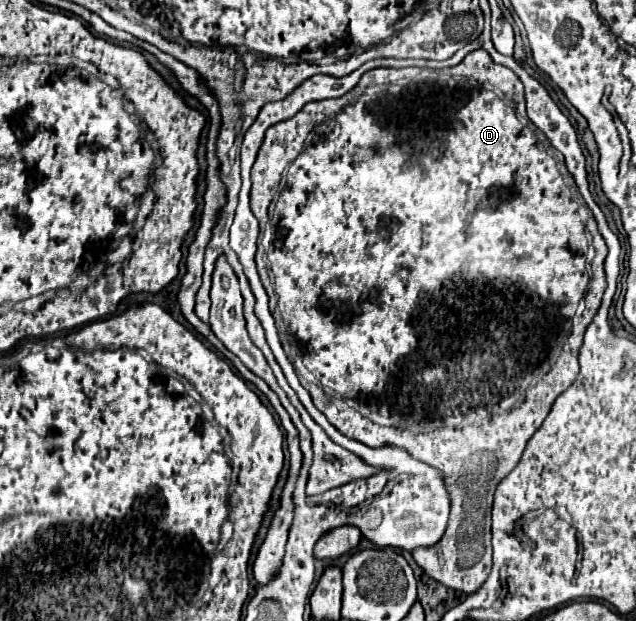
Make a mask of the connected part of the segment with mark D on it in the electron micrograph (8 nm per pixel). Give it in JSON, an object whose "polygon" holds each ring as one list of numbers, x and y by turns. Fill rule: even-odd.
{"polygon":[[483,48,469,52,461,64,449,68,449,74,453,74,451,80,449,78,439,80,437,70,429,70,429,68,401,68,401,70,373,68,361,76,361,82,347,96,305,104,305,108,297,112,291,120,271,126,265,134,265,142,261,144,261,150,251,170,251,180,253,180,251,210,259,218,259,224,265,226,269,220,267,208,279,192,279,184,285,172,285,184,271,212,273,214,271,222,275,222,275,232,273,232,271,246,267,250,271,272,275,274,275,292,279,296,277,308,287,324,289,334,299,342,299,348,303,352,303,364,325,384,325,388,331,388,333,392,345,398,345,418,329,418,329,422,337,430,347,438,363,442,371,448,383,448,383,446,403,448,415,460,441,472,445,480,445,490,449,492,449,500,451,500,449,524,443,538,437,544,415,548,413,558,429,578,445,584,447,588,455,588,465,594,471,594,485,582,485,578,491,572,491,506,493,506,495,486,517,466,525,444,541,428,555,398,575,382,579,374,577,356,583,344,583,332,591,322,597,310,597,304,589,298,587,306,591,308,589,310,591,314,583,314,581,324,575,324,571,336,565,342,565,328,569,326,569,318,575,316,579,304,584,303,585,282,589,282,589,274,585,274,585,224,577,214,577,205,581,205,581,201,582,205,587,204,574,180,563,180,561,172,557,170,555,158,549,156,547,152,547,148,551,146,543,146,537,140,535,132,528,128,531,126,531,121,526,114,524,86,521,80,509,68,495,64,487,54,487,50],[455,78,473,78,473,82,481,88,477,86,465,88,465,82,455,82],[479,184,481,184,481,190,475,188],[574,185,576,191,569,191,569,187],[467,310,501,310,501,312,467,312]]}

